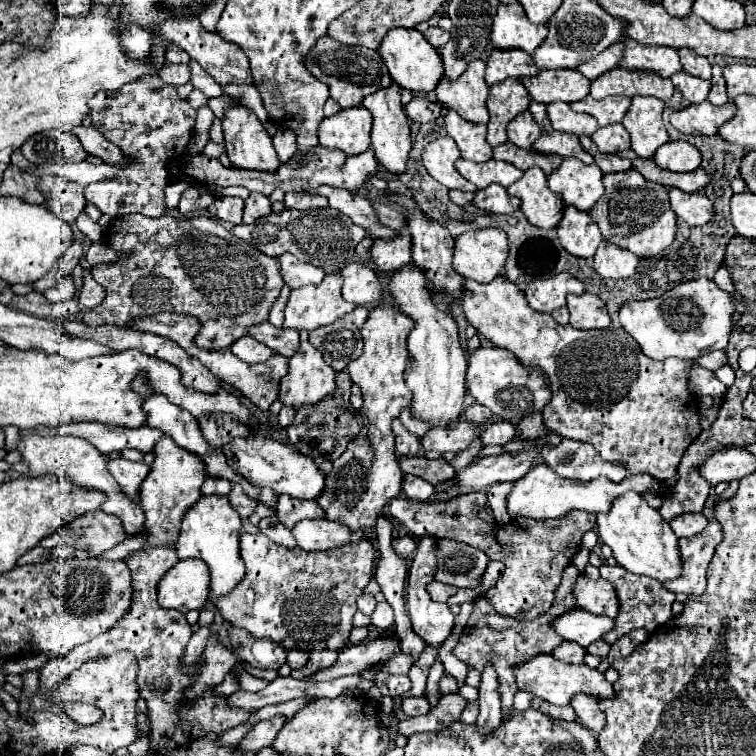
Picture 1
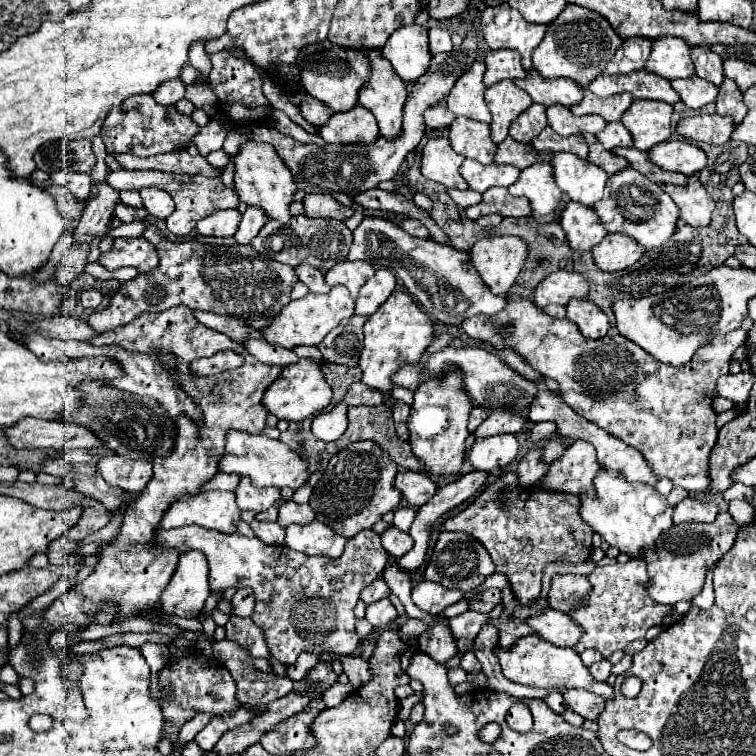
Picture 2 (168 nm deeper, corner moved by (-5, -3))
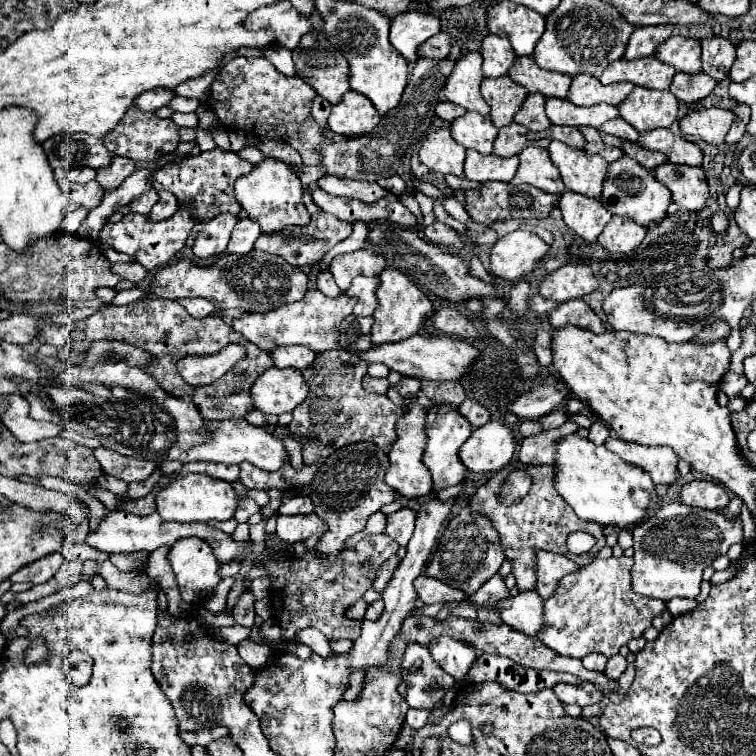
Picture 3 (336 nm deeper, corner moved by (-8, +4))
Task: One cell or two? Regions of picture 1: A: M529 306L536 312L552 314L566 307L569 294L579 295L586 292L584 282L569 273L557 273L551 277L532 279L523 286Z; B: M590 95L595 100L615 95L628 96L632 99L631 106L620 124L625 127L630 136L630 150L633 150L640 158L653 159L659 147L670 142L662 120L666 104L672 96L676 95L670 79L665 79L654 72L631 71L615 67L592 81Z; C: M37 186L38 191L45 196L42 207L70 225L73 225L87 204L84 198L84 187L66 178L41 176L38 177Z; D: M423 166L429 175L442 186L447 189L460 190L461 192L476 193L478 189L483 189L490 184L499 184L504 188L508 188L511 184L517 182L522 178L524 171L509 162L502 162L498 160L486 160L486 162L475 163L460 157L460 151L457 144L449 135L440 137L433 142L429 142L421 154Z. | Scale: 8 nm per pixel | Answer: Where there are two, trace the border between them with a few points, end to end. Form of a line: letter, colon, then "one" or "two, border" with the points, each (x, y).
A: one
B: two, border (632, 99), (636, 95), (649, 95), (657, 97), (665, 105)
C: one
D: two, border (459, 156), (454, 162), (454, 168), (466, 180), (478, 188)

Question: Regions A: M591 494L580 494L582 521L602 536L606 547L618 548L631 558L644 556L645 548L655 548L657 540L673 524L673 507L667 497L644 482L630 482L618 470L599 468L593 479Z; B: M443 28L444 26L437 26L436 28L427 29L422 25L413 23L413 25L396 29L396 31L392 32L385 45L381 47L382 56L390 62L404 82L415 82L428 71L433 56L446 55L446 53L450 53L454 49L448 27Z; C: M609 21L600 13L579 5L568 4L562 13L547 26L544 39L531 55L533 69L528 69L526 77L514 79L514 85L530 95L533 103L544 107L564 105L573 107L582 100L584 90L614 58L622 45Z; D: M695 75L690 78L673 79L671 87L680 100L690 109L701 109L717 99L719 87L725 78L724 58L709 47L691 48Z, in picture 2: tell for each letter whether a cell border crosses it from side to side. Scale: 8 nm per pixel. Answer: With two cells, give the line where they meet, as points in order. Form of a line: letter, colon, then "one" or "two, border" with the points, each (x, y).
A: one
B: two, border (429, 29), (428, 49), (433, 55)
C: two, border (533, 69), (535, 68), (546, 78), (570, 78), (585, 88)
D: two, border (695, 75), (711, 81), (718, 88)

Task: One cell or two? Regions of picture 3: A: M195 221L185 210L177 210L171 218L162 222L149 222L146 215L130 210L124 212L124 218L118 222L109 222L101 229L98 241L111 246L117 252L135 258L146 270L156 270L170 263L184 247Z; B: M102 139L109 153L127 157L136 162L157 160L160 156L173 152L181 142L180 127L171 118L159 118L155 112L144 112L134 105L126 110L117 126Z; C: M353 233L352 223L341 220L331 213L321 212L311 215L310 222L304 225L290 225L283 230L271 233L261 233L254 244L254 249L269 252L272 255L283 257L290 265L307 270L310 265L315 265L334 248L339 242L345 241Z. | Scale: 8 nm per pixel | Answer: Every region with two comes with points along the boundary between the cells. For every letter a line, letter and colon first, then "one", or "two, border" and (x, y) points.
A: one
B: one
C: one

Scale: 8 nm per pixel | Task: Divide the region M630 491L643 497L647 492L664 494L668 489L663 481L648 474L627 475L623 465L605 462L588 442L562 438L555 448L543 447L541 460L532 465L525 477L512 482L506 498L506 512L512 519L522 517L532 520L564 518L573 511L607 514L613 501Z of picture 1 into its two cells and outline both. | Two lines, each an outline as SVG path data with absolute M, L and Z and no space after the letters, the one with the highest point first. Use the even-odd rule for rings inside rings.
M562 438L559 446L543 447L540 462L559 476L590 482L601 476L619 482L627 472L623 465L602 460L594 446L588 442Z
M539 461L532 465L532 469L529 469L525 477L512 482L506 498L506 512L512 519L522 517L532 520L564 518L564 515L571 514L573 511L584 511L595 515L607 514L613 506L613 501L630 491L643 497L647 492L664 494L668 489L663 481L658 481L657 478L644 473L625 475L625 478L619 482L611 481L604 476L590 482L582 482L582 480L559 476L549 466Z

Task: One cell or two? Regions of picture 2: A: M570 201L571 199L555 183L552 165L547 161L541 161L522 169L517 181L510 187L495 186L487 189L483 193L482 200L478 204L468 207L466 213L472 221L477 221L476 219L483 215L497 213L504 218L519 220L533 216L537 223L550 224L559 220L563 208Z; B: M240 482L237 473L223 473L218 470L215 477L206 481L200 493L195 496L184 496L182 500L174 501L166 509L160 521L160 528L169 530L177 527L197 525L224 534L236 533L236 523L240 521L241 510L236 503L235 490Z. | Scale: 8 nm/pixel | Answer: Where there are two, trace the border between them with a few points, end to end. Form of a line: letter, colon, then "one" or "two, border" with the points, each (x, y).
A: two, border (508, 188), (513, 195), (523, 195), (529, 201), (532, 215)
B: two, border (202, 489), (232, 490), (234, 492)

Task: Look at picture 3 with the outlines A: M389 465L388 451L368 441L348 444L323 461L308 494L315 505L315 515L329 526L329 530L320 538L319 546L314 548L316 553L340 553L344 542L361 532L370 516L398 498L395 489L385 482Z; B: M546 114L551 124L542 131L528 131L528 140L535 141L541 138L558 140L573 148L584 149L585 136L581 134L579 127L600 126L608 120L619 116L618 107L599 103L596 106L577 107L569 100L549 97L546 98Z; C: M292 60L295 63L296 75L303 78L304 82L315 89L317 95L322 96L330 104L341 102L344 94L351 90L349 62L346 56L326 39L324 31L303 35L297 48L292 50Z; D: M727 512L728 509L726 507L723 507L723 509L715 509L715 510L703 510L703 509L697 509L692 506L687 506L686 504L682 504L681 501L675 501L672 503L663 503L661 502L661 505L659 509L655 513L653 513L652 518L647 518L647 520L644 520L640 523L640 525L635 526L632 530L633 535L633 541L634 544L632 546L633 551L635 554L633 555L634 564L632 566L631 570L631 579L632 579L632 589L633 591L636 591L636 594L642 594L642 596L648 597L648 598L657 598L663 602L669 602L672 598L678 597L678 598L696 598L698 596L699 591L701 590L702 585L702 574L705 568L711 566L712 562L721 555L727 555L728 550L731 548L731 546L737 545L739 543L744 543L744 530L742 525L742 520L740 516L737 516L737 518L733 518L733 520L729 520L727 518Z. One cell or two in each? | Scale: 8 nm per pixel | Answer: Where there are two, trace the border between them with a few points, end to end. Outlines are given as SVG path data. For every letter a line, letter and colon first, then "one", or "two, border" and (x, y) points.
A: one
B: two, border (551, 124), (570, 125), (577, 129)
C: one
D: one

